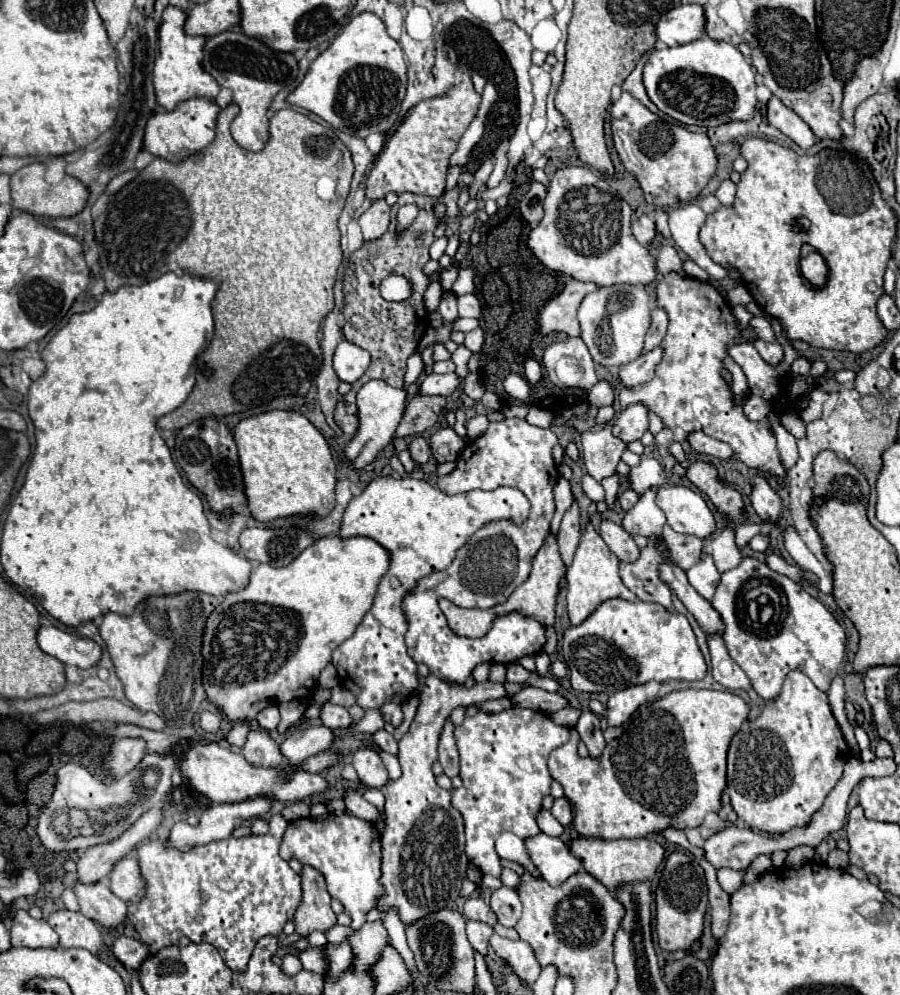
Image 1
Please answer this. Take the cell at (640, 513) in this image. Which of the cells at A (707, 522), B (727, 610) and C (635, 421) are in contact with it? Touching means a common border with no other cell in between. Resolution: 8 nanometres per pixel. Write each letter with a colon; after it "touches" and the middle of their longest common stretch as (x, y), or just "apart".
A: touches (659, 507)
B: apart
C: apart

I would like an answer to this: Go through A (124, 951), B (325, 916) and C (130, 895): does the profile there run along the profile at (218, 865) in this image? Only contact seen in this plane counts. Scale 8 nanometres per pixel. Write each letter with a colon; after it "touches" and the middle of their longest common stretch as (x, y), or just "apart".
A: touches (146, 945)
B: touches (301, 897)
C: touches (141, 879)

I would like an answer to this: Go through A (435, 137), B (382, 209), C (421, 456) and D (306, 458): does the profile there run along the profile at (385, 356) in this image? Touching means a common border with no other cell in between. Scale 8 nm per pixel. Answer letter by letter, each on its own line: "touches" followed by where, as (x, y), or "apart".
A: touches (419, 193)
B: touches (387, 228)
C: apart
D: apart

